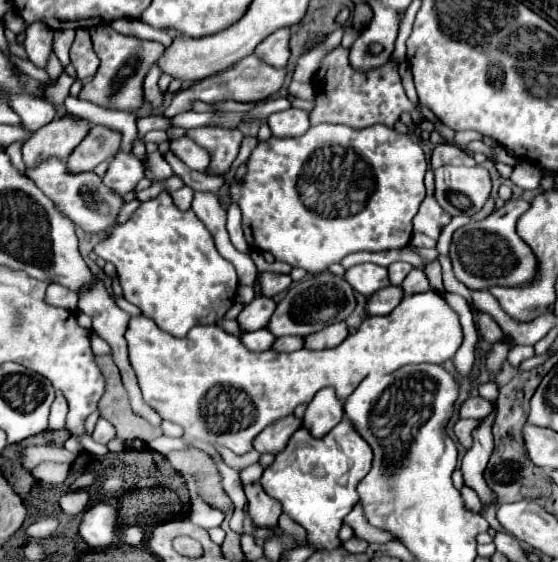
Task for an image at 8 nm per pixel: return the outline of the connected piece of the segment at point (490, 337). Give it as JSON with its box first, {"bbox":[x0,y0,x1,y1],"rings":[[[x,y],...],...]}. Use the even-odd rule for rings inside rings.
{"bbox":[478,312,504,344],"rings":[[[478,312],[478,324],[480,324],[480,332],[482,332],[482,336],[484,336],[486,342],[492,342],[492,344],[494,344],[494,342],[504,340],[502,330],[500,330],[500,326],[494,322],[492,316]]]}

